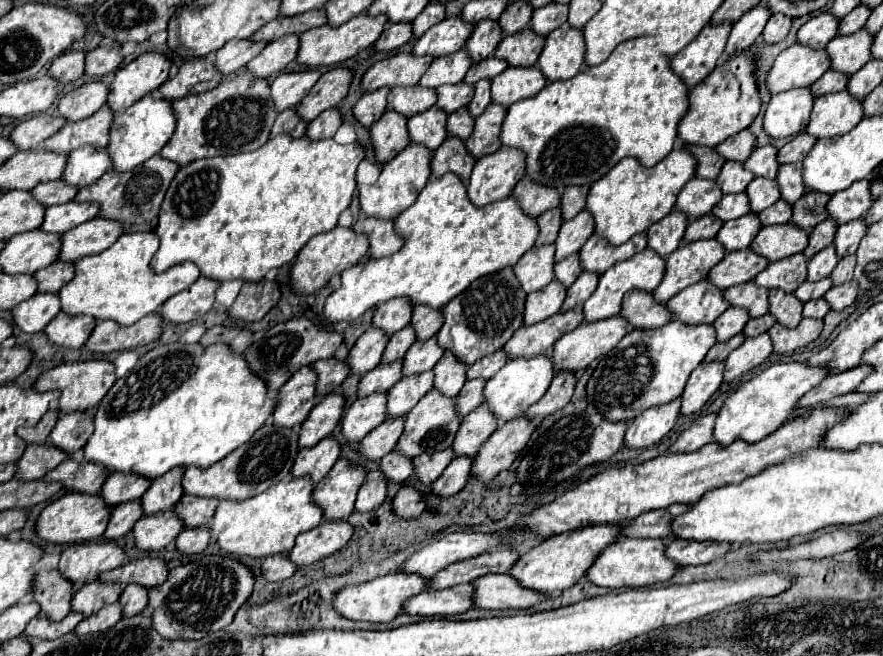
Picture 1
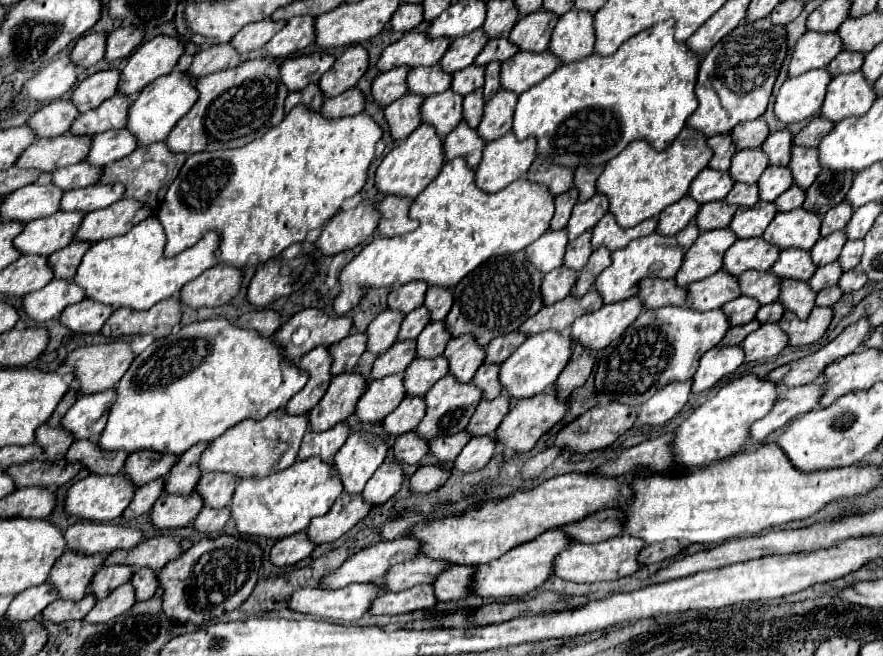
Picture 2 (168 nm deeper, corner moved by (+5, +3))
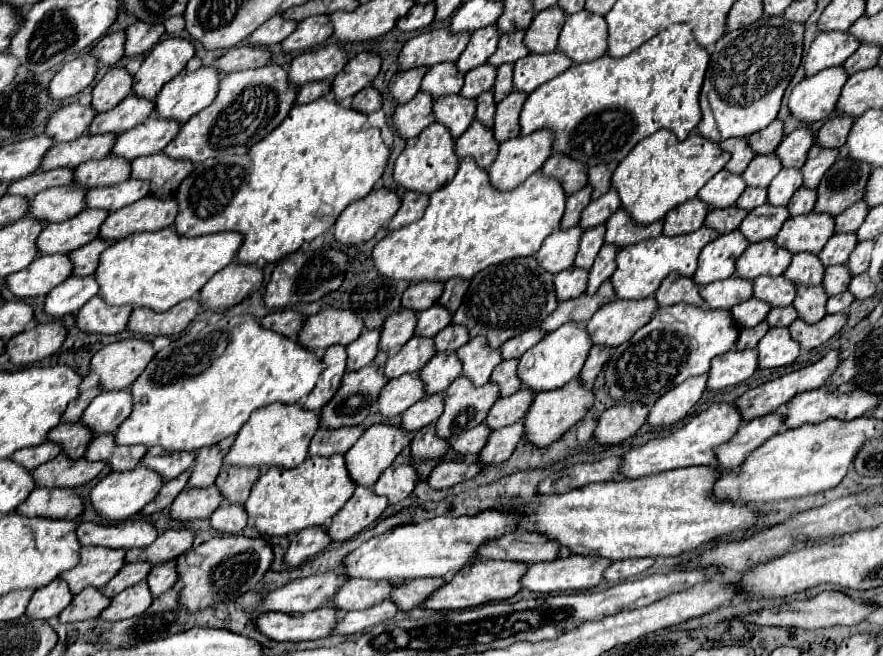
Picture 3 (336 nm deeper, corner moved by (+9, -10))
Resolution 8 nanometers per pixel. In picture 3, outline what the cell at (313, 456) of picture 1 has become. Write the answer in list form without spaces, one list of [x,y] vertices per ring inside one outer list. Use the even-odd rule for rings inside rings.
[[[320,427],[310,443],[310,455],[328,457],[332,453],[346,453],[356,439],[364,433],[364,427],[340,427],[340,429],[326,429]]]

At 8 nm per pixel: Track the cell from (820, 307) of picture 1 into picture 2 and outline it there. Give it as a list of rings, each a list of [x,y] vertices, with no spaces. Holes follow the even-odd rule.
[[[836,286],[824,288],[816,294],[816,306],[834,306],[840,300],[840,296],[842,296],[840,288],[836,288]]]

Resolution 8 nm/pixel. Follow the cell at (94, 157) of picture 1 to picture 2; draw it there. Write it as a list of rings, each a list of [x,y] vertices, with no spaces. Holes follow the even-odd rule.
[[[124,128],[110,130],[110,132],[102,132],[102,134],[92,136],[90,152],[84,162],[104,168],[104,166],[128,156],[134,150],[136,150],[136,138],[130,132],[126,132]]]

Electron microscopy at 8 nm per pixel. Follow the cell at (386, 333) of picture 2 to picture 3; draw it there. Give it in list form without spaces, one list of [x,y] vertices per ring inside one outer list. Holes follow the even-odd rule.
[[[404,309],[404,311],[388,317],[388,321],[382,327],[380,349],[398,351],[408,339],[414,337],[416,321],[418,321],[418,313],[412,309]]]

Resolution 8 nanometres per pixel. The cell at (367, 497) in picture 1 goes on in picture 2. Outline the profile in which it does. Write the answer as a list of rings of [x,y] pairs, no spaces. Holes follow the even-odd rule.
[[[394,460],[384,462],[366,482],[362,498],[374,504],[384,504],[400,490],[400,484],[402,484],[402,466]]]

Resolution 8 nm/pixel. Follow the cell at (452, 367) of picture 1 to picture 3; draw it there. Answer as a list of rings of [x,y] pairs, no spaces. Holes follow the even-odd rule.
[[[474,337],[466,345],[458,349],[458,357],[462,359],[466,375],[476,387],[490,381],[490,375],[498,363],[502,363],[500,349],[492,349],[486,341],[486,337]]]

